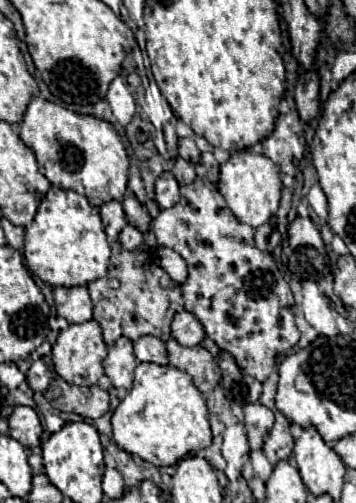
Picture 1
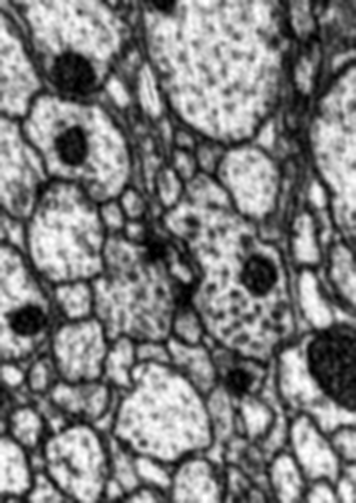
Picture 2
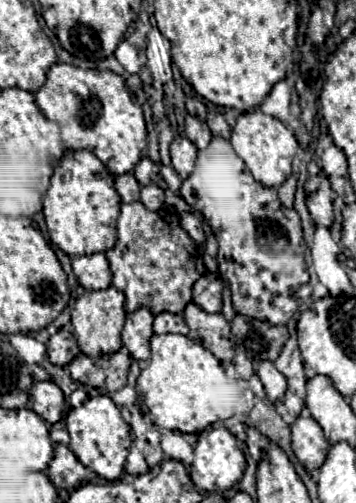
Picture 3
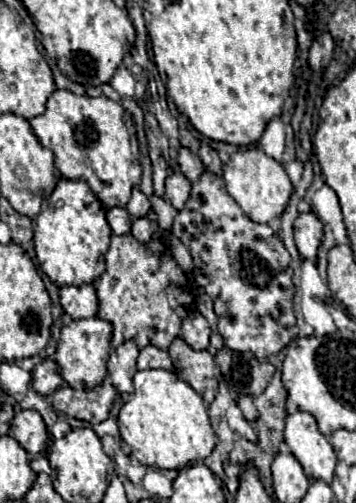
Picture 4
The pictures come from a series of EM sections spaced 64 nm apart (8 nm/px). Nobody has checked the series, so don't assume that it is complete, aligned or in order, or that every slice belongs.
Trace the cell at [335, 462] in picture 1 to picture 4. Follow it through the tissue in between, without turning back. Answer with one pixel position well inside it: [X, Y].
[313, 450]

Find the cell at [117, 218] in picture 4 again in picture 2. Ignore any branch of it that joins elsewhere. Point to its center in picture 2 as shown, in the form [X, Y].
[112, 214]

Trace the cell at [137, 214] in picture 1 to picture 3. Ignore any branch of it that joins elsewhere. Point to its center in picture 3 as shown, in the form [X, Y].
[149, 175]

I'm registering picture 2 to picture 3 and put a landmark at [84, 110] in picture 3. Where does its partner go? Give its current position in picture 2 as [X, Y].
[71, 137]

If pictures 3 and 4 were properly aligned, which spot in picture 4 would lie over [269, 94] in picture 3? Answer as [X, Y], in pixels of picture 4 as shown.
[264, 134]

